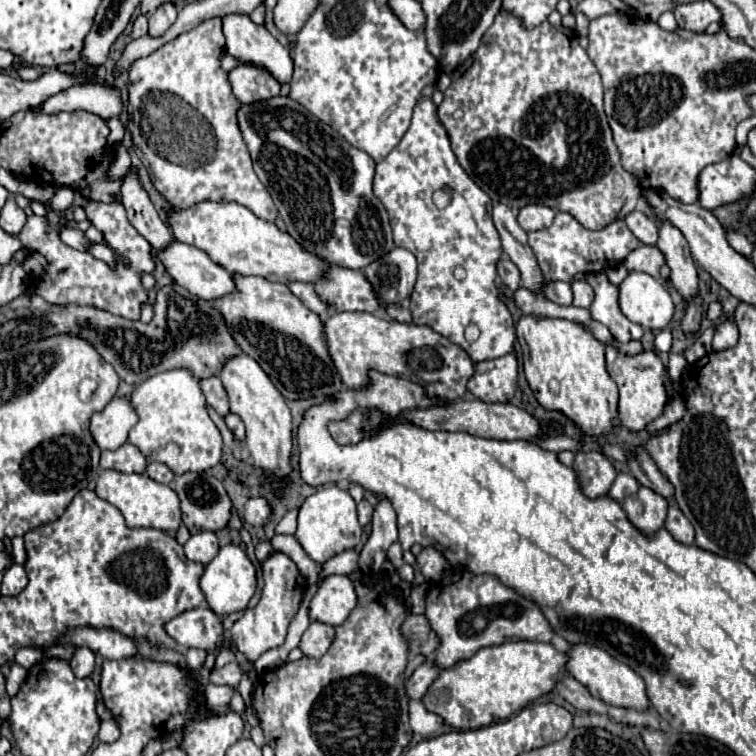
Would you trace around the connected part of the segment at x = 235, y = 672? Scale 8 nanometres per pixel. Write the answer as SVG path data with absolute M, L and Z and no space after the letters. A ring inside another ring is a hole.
M229 662L225 664L221 670L213 670L211 672L211 682L213 684L227 684L227 686L237 686L241 680L243 672L239 668L237 662Z

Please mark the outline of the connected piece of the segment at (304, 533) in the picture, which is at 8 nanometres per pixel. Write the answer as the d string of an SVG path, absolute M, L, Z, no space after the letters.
M325 486L313 496L305 498L297 514L297 532L295 538L307 552L307 556L319 564L325 564L333 556L355 548L361 542L361 526L357 522L357 506L349 492L337 486Z

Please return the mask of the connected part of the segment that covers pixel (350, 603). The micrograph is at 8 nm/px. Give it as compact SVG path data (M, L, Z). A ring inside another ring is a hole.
M329 576L313 596L309 616L311 620L319 620L329 626L341 626L355 606L357 594L349 576Z

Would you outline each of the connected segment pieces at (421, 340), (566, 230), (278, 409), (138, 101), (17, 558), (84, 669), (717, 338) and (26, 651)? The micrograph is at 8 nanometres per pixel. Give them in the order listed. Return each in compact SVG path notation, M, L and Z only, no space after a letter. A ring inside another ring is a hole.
M333 312L323 322L323 334L329 356L347 388L361 388L367 382L369 368L373 368L383 374L413 380L425 386L429 396L453 402L467 392L467 380L475 372L467 352L429 326L391 322L367 312Z
M557 212L553 224L549 228L529 232L529 246L539 258L539 268L545 276L545 280L563 280L571 282L577 272L589 274L589 272L599 272L599 270L609 270L615 268L625 260L625 256L635 250L635 236L627 228L623 220L615 220L603 230L587 232L571 214L567 212ZM587 236L593 236L589 240L589 250L587 250Z
M239 352L237 356L231 356L225 360L219 378L227 390L231 412L241 416L247 428L245 448L251 452L255 466L265 472L271 470L275 476L287 476L289 474L289 456L293 450L293 438L291 438L291 412L285 404L285 398L279 394L275 384L269 380L265 370L247 354Z
M211 18L207 22L201 22L197 28L189 30L189 32L183 32L179 34L177 38L173 38L171 42L163 44L161 48L157 48L153 54L149 54L147 58L139 58L133 62L133 66L129 68L129 122L127 122L127 128L131 132L131 138L133 138L133 150L139 154L141 158L141 164L147 168L149 176L151 176L151 182L155 184L157 192L177 210L187 210L199 202L205 202L205 200L211 200L211 202L237 202L245 208L249 208L255 216L263 218L263 220L275 220L277 218L277 210L275 210L275 204L267 192L267 188L261 184L261 180L257 178L255 170L253 170L253 164L251 164L251 156L247 152L247 146L243 142L243 136L241 136L241 130L239 130L239 124L237 124L237 108L241 106L239 100L233 96L231 92L231 84L227 80L227 72L221 70L221 56L225 54L225 36L223 36L223 30L221 30L221 20L219 18Z
M15 537L11 541L12 544L12 561L14 563L24 565L27 559L27 553L25 550L25 544L23 537Z
M83 646L75 652L75 656L71 658L69 664L71 664L71 670L77 678L87 678L87 676L91 676L91 672L95 668L95 656L89 648Z
M723 320L717 330L715 330L715 336L713 336L713 350L727 350L731 346L735 346L737 342L737 326L729 320Z
M21 648L15 656L15 662L27 670L35 666L35 662L41 662L41 660L43 660L43 652L37 648Z

